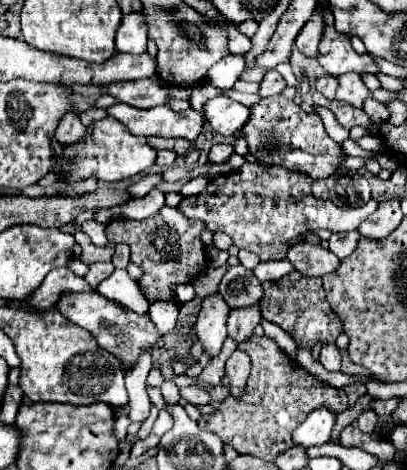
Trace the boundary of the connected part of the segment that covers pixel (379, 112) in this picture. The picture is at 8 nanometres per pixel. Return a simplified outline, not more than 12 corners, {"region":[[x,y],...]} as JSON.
{"region":[[373,97],[365,101],[363,111],[373,123],[389,119],[389,111]]}

